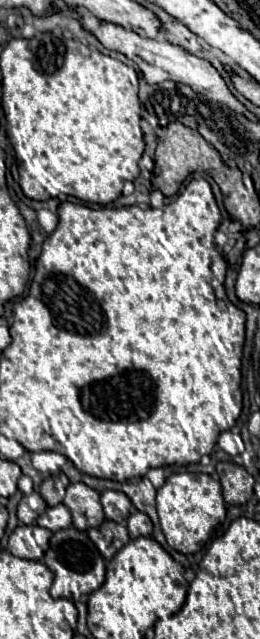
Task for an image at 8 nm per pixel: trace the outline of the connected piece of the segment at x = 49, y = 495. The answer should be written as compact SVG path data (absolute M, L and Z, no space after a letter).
M60 473L55 477L46 477L40 485L40 495L44 497L44 501L54 507L58 505L66 494L66 487L69 485L69 480L64 473Z

